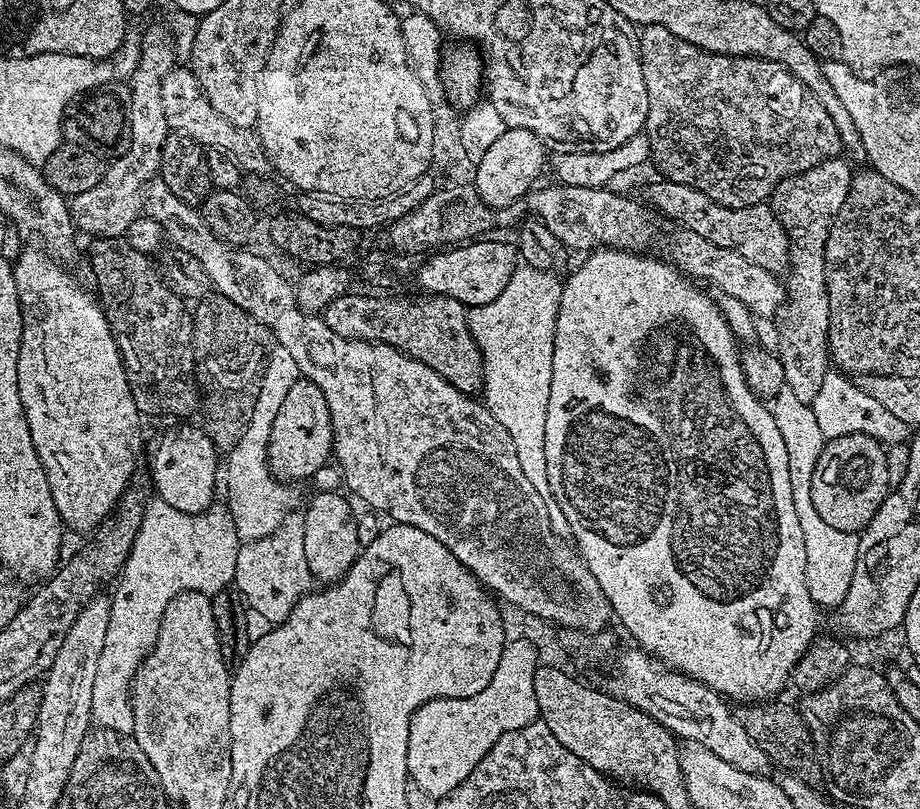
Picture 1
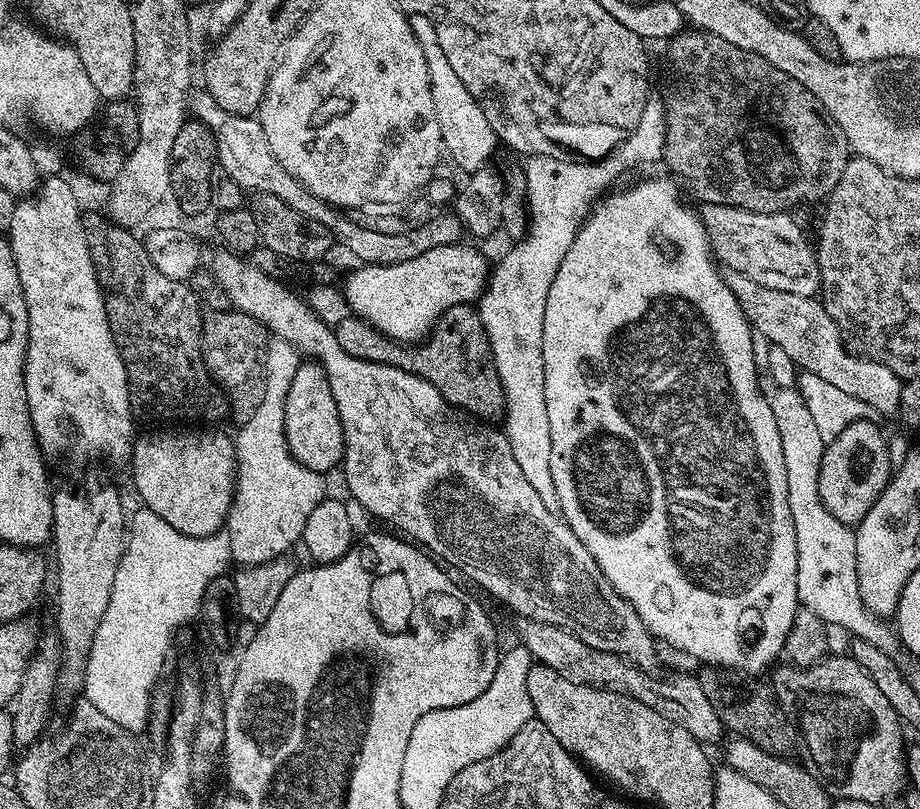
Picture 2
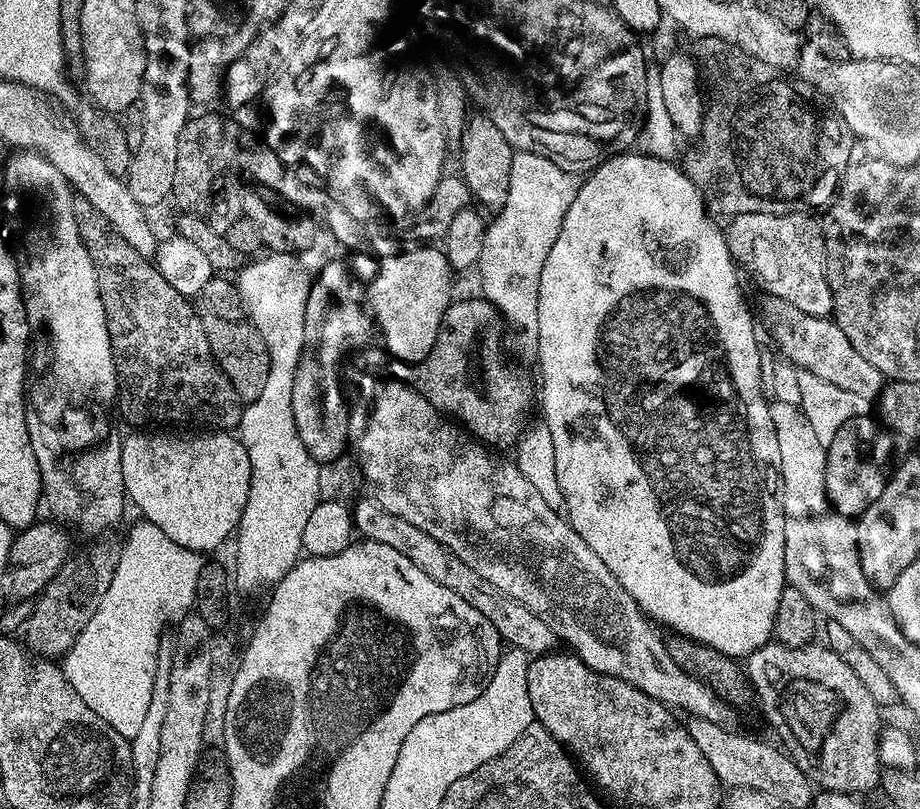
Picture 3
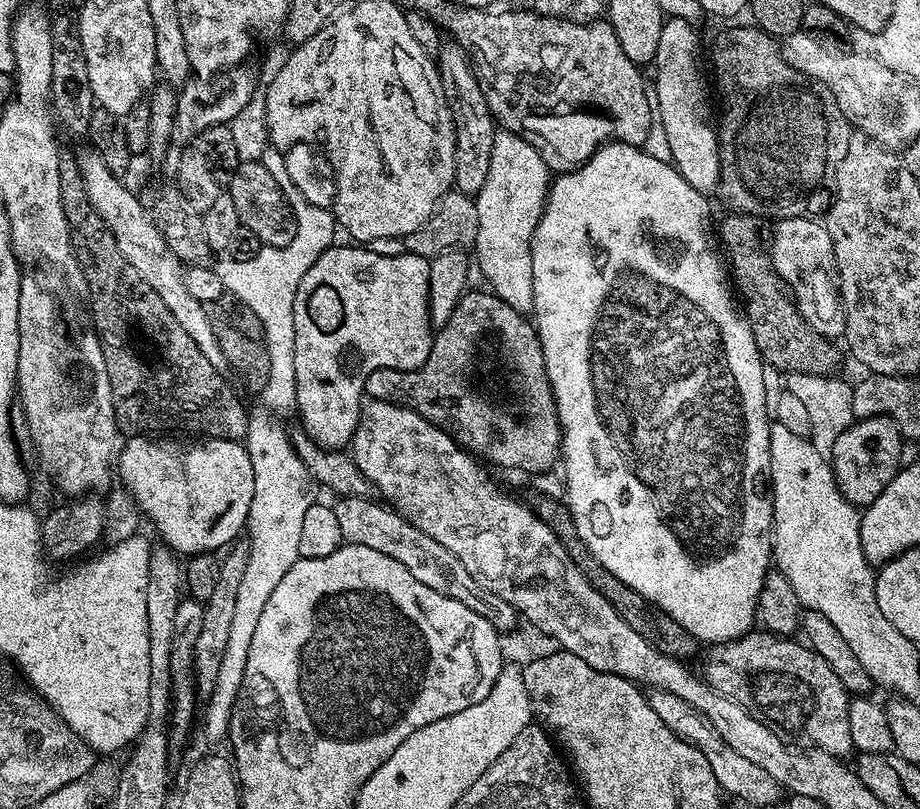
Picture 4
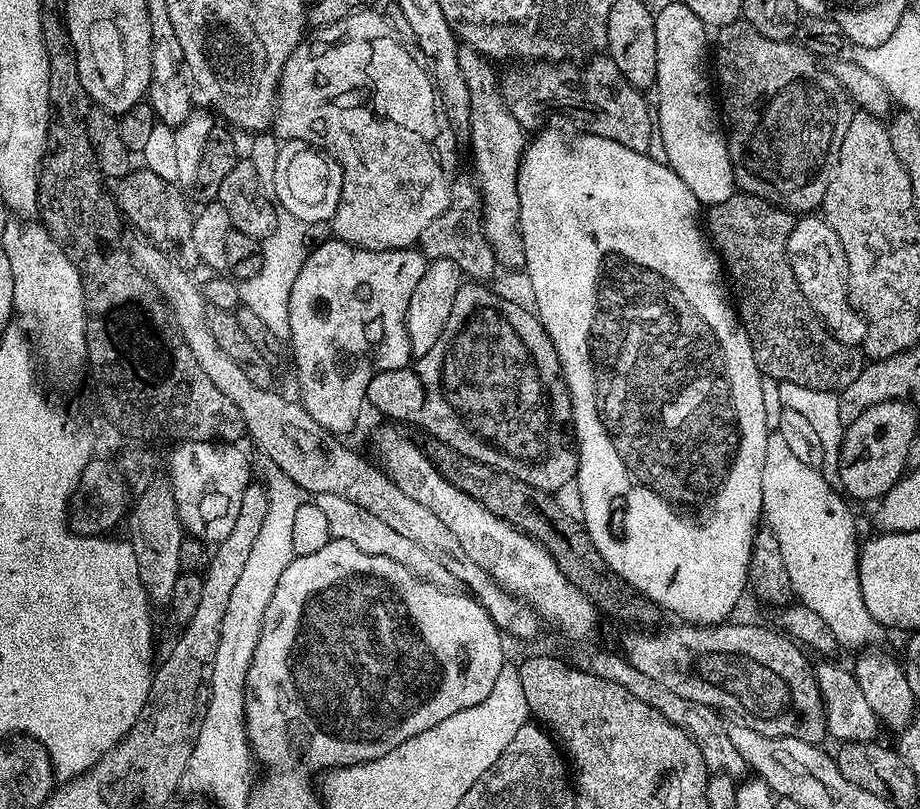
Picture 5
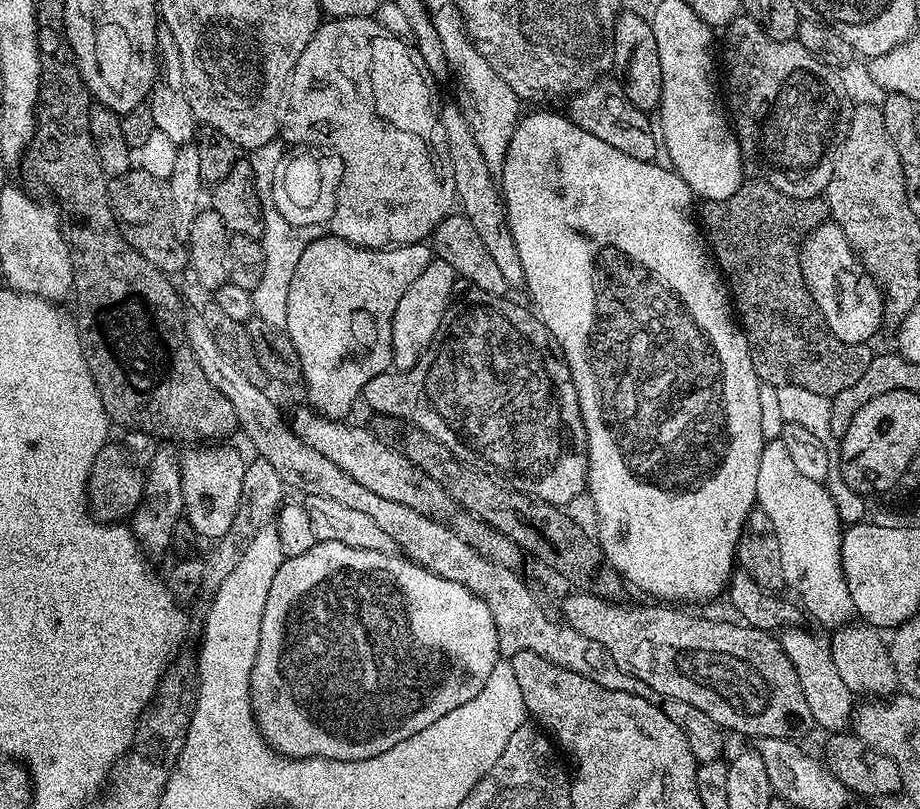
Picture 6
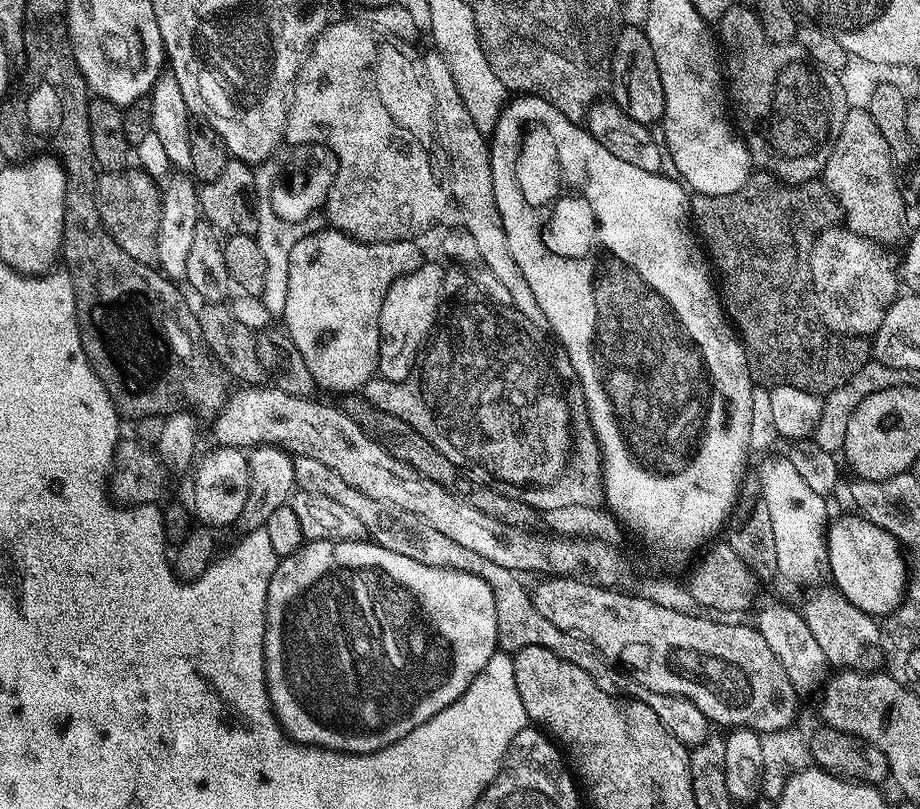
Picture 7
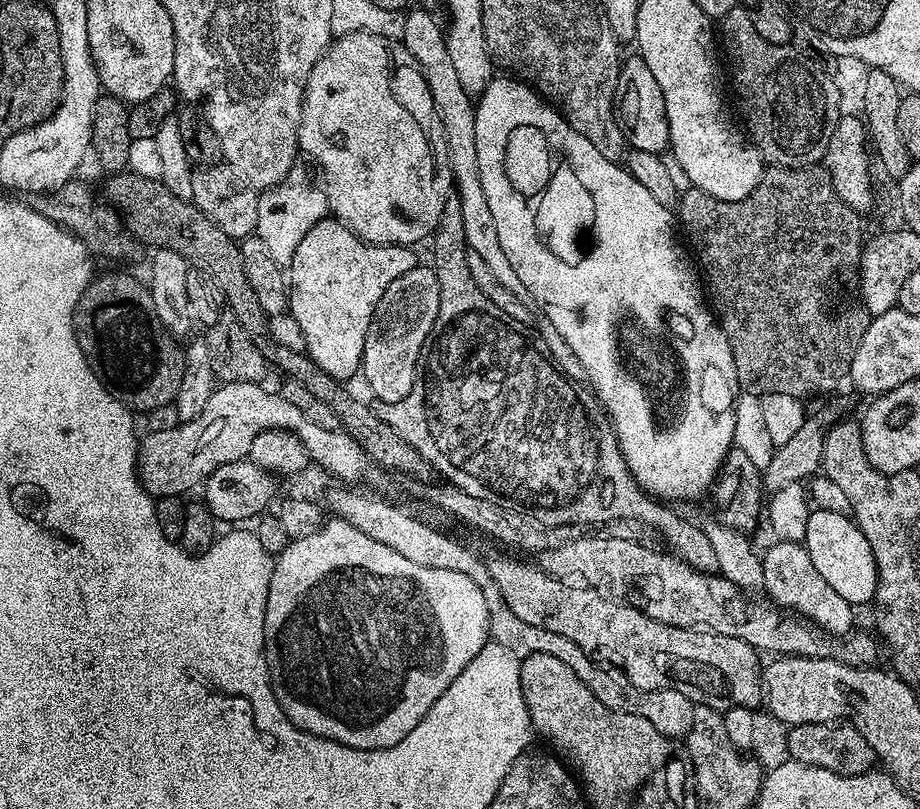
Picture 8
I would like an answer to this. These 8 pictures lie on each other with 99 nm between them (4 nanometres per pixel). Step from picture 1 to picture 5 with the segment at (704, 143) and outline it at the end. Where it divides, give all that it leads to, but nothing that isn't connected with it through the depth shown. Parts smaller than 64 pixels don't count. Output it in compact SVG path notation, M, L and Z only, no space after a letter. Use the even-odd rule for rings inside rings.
M737 22L727 24L725 28L719 29L714 36L714 76L724 92L722 96L722 112L726 117L726 135L728 138L728 149L730 150L730 162L734 170L736 187L739 191L749 192L751 196L762 198L779 208L785 208L787 212L793 214L812 214L823 205L826 186L830 186L830 178L834 166L838 162L838 154L842 150L842 138L846 138L846 130L852 121L854 105L845 92L844 87L840 85L835 75L824 68L820 68L821 61L813 56L807 48L792 40L775 40L766 38L766 34L758 34L754 26L746 22Z

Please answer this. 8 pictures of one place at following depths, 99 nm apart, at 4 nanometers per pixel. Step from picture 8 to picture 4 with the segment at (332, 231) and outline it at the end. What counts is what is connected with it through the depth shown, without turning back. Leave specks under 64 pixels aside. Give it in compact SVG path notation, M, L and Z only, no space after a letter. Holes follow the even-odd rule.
M352 246L356 248L327 248L322 255L306 270L306 275L298 282L298 294L294 298L294 378L296 379L296 407L300 412L302 430L319 448L344 450L351 445L352 435L362 423L362 401L365 399L364 383L371 372L380 368L398 368L411 370L421 368L432 349L434 325L428 313L428 287L430 286L430 263L412 252L404 252L401 256L387 256L384 252L371 252L368 246Z

